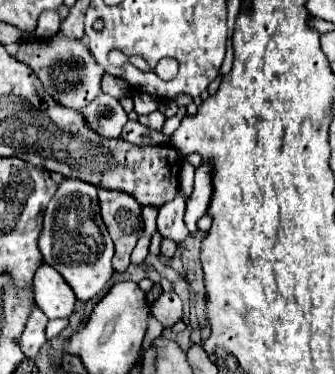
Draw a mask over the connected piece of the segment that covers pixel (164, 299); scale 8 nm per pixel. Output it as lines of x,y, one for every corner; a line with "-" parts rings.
162,292
152,304
152,316
162,326
172,326
182,318
182,300
176,292

